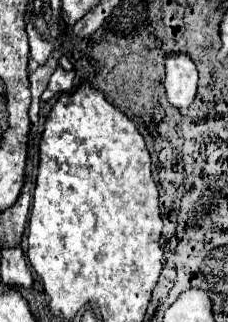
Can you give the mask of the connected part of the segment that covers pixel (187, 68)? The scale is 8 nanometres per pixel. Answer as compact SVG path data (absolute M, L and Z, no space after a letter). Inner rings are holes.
M187 53L171 55L165 61L165 91L167 99L181 113L187 113L197 95L197 67Z

